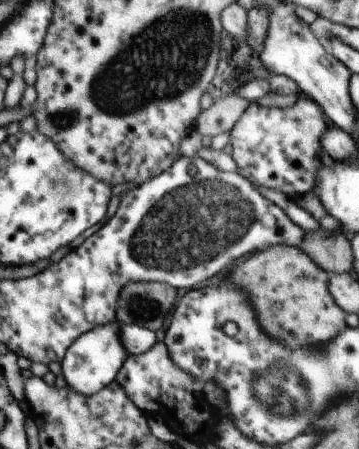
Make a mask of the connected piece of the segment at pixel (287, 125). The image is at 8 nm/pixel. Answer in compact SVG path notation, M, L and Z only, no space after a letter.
M300 96L295 104L287 108L264 107L253 102L243 112L237 124L230 130L230 143L232 157L239 167L239 174L247 177L257 188L267 188L282 192L288 197L296 200L298 196L315 192L315 176L319 168L323 168L320 154L323 151L321 136L327 132L325 113L320 104L317 104L311 97Z

